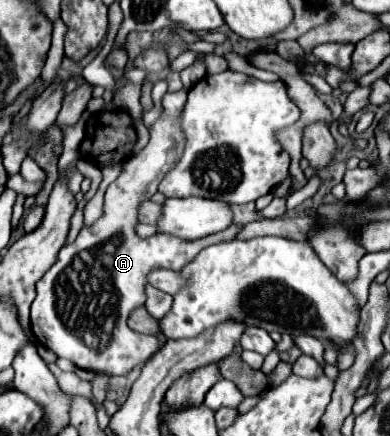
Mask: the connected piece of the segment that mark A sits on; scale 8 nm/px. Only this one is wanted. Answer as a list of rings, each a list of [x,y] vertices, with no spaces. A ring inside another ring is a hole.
[[[187,88],[163,96],[159,120],[147,128],[147,146],[131,156],[117,180],[109,184],[103,198],[103,216],[91,226],[83,226],[71,246],[61,248],[57,262],[37,284],[37,298],[31,304],[31,332],[37,342],[53,350],[59,358],[71,360],[77,368],[117,376],[117,368],[133,368],[153,356],[161,348],[159,340],[133,332],[127,326],[127,318],[137,306],[145,304],[147,276],[155,268],[181,270],[203,250],[199,242],[187,242],[175,236],[141,238],[135,232],[139,204],[157,192],[163,176],[175,168],[183,154],[185,140],[183,128],[179,128],[179,116],[185,102]]]

